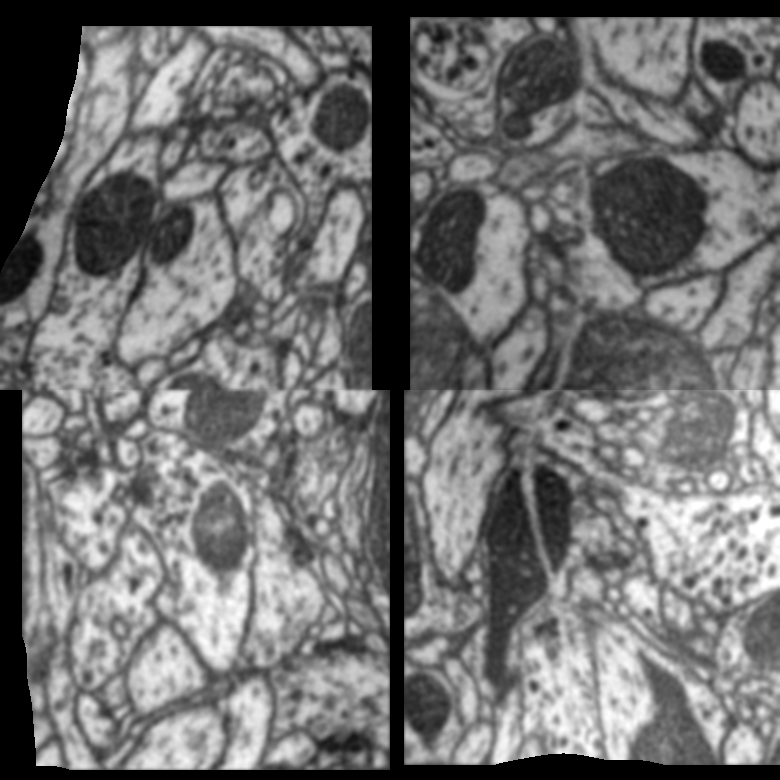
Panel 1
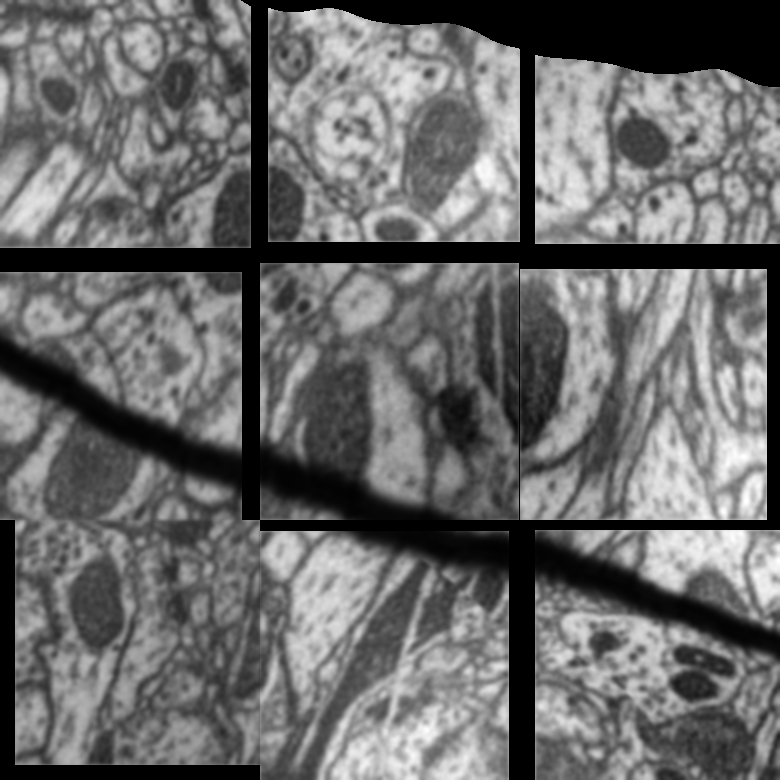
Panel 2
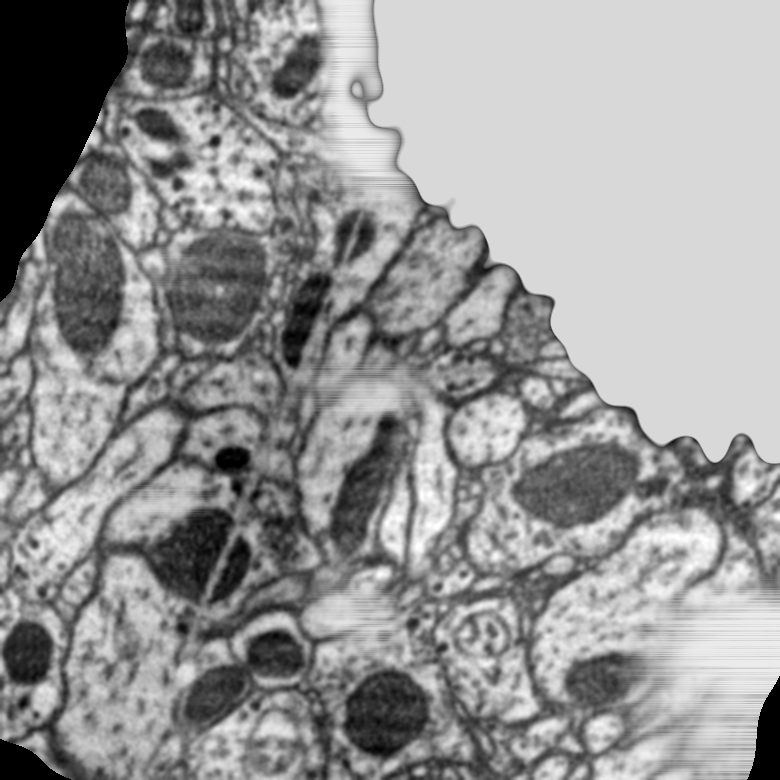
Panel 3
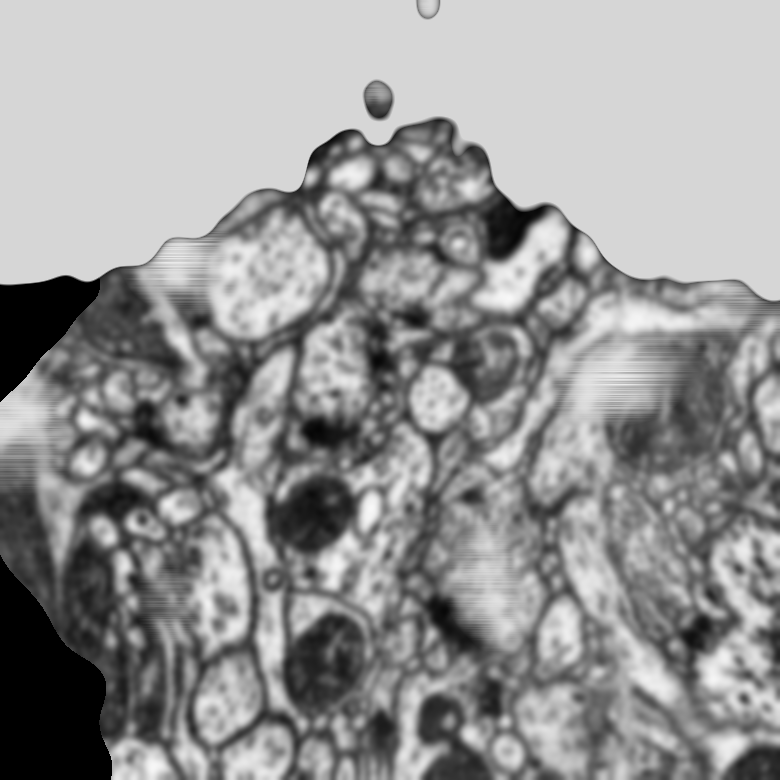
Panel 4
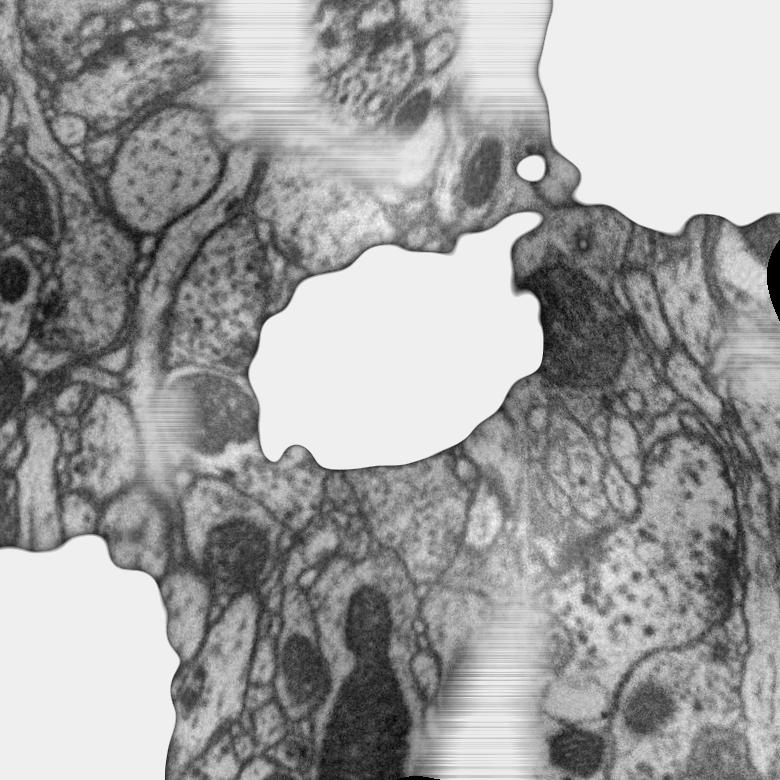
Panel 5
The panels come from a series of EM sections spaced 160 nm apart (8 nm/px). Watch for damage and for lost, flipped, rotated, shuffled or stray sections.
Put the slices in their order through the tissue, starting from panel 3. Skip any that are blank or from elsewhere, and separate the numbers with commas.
3, 2, 1, 4, 5

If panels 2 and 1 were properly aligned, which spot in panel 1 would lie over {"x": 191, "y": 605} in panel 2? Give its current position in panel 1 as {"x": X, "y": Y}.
{"x": 323, "y": 557}

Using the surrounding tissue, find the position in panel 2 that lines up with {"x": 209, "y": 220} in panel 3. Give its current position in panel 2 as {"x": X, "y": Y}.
{"x": 630, "y": 617}

